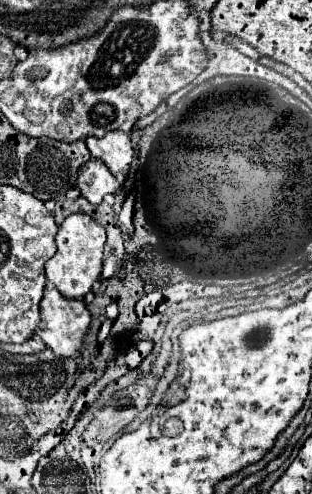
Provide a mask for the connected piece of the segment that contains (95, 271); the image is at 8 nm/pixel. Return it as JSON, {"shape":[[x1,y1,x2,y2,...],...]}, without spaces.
{"shape":[[73,213,59,225,55,243,57,253,45,265,47,281,67,299,83,299,101,275,105,229,87,213]]}

